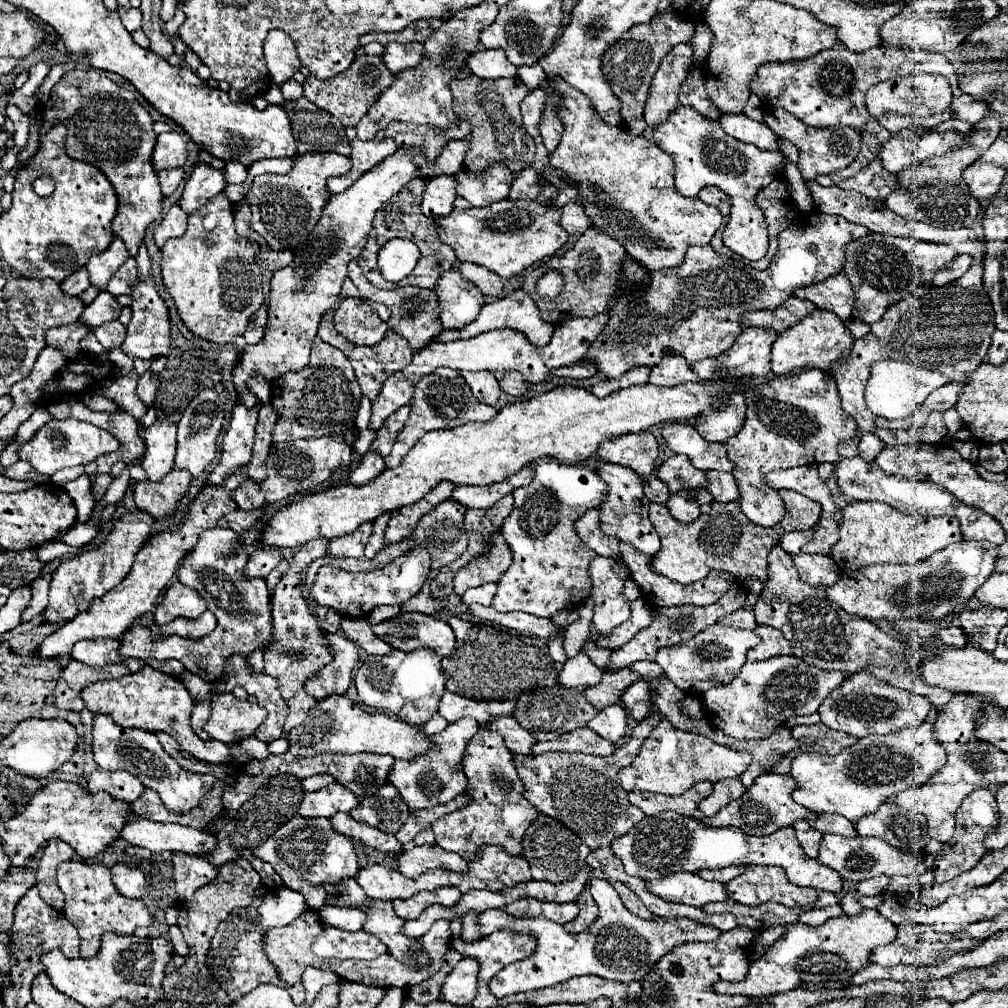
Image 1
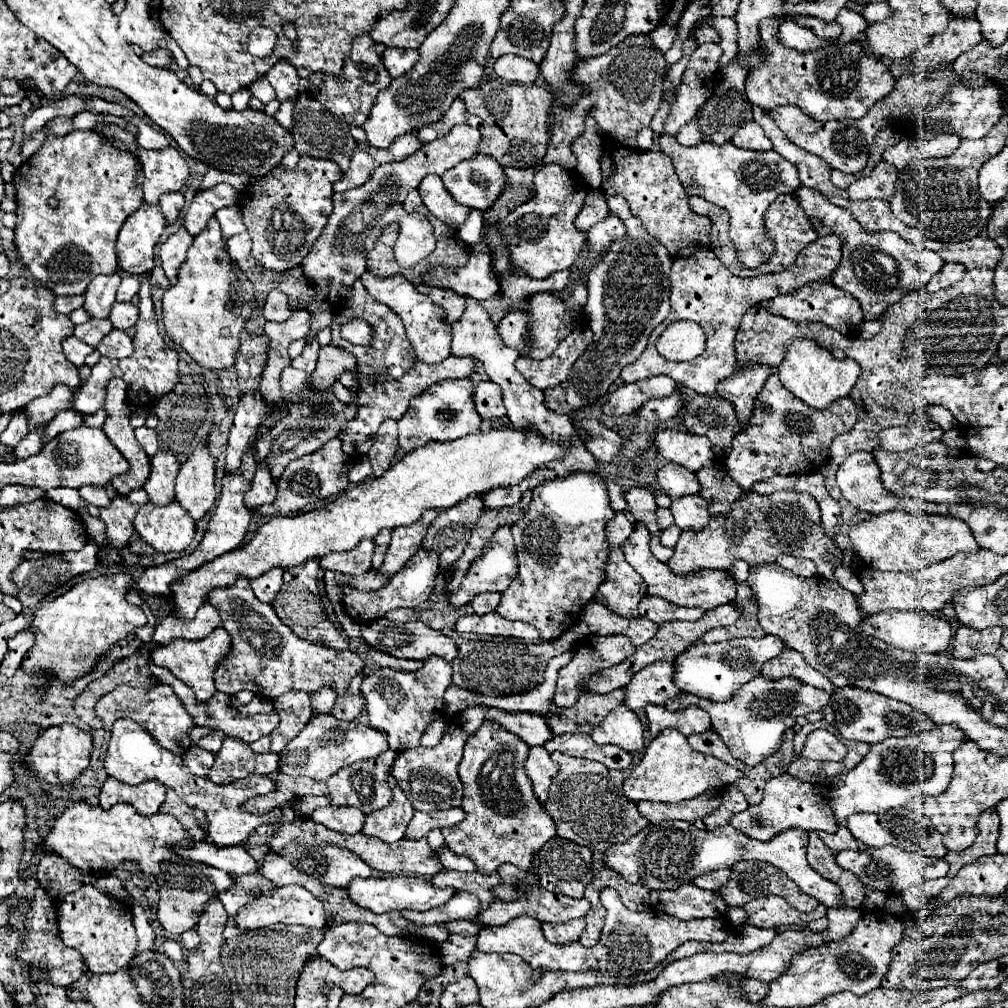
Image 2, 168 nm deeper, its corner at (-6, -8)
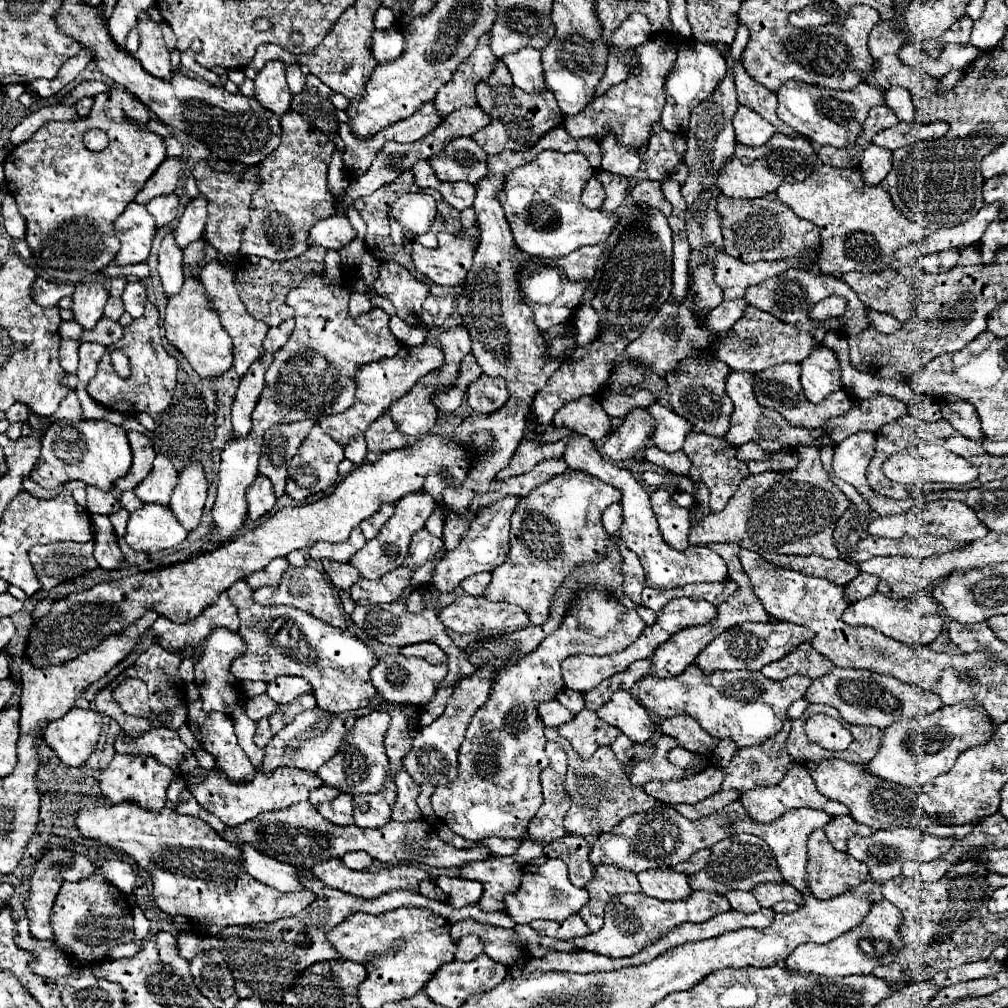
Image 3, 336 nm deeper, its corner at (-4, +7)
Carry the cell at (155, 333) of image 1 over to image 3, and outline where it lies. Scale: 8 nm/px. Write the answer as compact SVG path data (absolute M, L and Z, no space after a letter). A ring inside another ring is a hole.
M146 300L144 314L140 318L136 318L130 326L126 326L124 336L118 344L106 348L102 360L98 362L96 376L88 384L88 394L110 410L124 412L128 416L134 416L136 412L148 412L152 418L156 418L160 412L164 412L170 406L172 390L176 386L176 370L178 370L176 358L166 352L166 348L162 346L162 340L160 340L158 308L150 300ZM114 350L120 350L128 356L130 368L132 368L132 374L128 378L120 378L114 372L114 368L110 364L110 354Z

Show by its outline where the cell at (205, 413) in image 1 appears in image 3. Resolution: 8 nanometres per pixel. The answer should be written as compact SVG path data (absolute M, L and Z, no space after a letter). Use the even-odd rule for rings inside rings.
M188 462L186 468L178 474L178 486L174 488L172 498L170 498L170 508L172 508L174 516L178 516L180 524L188 532L200 524L206 490L208 490L208 482L206 482L204 466L200 462ZM188 466L190 466L190 470L188 470ZM188 472L192 476L190 480L186 476Z

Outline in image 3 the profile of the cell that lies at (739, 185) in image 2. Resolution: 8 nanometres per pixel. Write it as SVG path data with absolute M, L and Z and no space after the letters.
M774 134L762 146L746 146L738 142L732 158L716 172L716 184L728 198L762 198L770 192L776 192L782 182L804 180L816 166L818 156L806 138Z

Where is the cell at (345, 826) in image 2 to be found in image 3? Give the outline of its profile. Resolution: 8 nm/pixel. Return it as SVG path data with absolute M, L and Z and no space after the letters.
M340 794L338 798L334 798L330 802L322 802L322 804L318 804L318 812L332 824L348 826L348 824L352 824L352 796Z

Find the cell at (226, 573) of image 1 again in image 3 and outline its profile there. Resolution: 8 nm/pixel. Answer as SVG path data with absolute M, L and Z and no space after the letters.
M238 580L238 584L232 584L226 592L238 608L238 634L246 642L246 652L234 658L230 666L234 678L272 682L278 676L300 676L312 684L318 706L330 712L352 712L366 708L376 696L370 670L378 658L360 638L348 630L332 628L302 610L254 602L254 590L246 580Z

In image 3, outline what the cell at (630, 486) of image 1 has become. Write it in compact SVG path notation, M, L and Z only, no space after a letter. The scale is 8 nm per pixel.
M652 490L650 504L658 518L664 542L676 550L684 550L688 546L688 528L692 526L688 510L676 506L666 490Z

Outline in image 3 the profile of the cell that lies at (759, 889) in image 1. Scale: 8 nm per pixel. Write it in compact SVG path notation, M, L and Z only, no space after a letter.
M736 834L730 836L722 842L718 842L712 848L712 860L706 864L702 872L696 872L690 876L694 890L706 890L714 894L726 894L728 890L746 890L750 892L758 882L784 882L782 872L778 870L776 858L772 850L760 840L758 836L752 834Z

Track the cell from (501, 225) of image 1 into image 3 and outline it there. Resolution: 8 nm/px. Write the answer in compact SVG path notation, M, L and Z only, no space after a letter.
M544 150L534 162L516 168L514 200L504 196L504 212L510 222L518 248L536 258L562 258L586 244L600 244L616 226L616 216L602 210L588 210L580 202L580 194L594 176L594 168L584 154L562 154Z

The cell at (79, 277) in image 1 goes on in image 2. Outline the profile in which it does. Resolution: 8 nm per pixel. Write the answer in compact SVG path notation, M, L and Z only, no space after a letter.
M76 295L76 297L56 297L54 307L56 307L56 311L60 311L62 315L68 315L68 313L72 313L74 309L82 307L82 303L84 303L82 295Z

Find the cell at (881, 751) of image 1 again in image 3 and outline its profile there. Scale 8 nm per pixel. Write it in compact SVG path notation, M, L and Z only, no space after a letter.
M970 700L954 706L942 706L928 716L902 720L888 726L876 756L864 764L864 770L880 780L896 782L902 786L924 786L946 774L962 750L990 740L994 728L996 726L986 720L986 712L982 712L982 708Z

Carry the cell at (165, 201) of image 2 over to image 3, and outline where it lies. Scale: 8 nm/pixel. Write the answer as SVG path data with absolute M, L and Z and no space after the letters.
M172 192L172 194L164 194L164 196L156 196L154 200L150 200L146 204L148 212L154 216L156 220L156 226L166 226L170 224L174 218L176 218L176 212L178 212L178 196Z

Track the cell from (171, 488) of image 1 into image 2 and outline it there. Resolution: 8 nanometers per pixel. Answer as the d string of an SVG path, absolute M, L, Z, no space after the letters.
M176 501L168 507L152 507L152 503L146 503L138 509L134 531L140 541L152 545L160 553L180 553L192 543L194 521Z

